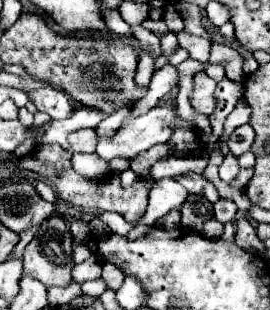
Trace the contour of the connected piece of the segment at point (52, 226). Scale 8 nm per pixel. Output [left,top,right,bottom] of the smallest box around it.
[24,216,72,286]

